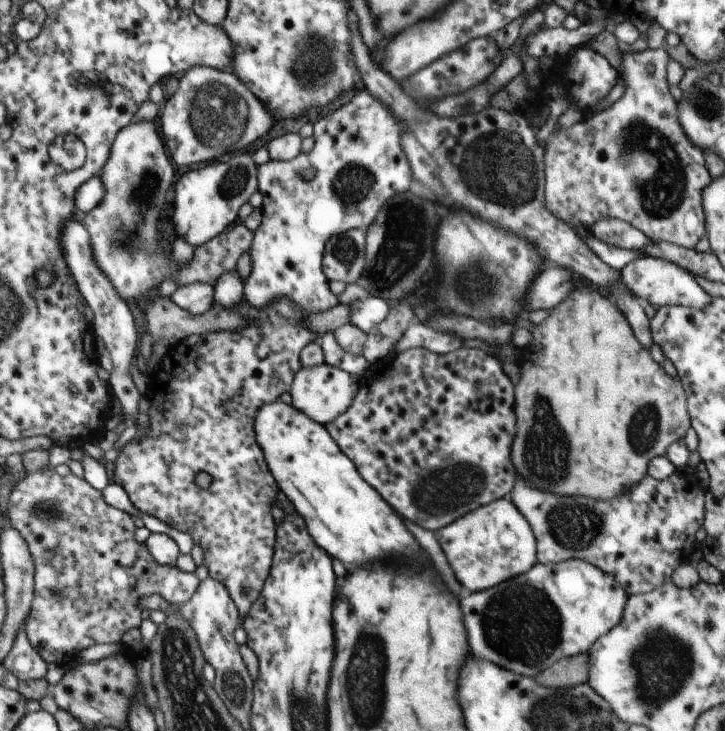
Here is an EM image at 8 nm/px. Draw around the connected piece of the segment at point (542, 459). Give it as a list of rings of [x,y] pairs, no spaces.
[[[574,290],[566,302],[558,304],[550,318],[538,326],[532,328],[532,344],[524,354],[524,364],[519,364],[521,376],[518,384],[515,385],[515,413],[517,416],[516,432],[511,446],[511,461],[517,470],[518,476],[526,478],[528,482],[534,484],[538,490],[546,490],[552,494],[560,496],[586,496],[594,500],[610,500],[616,498],[628,491],[634,485],[637,485],[647,476],[649,462],[656,457],[664,457],[667,454],[668,447],[677,440],[683,439],[686,430],[691,426],[690,415],[687,409],[687,394],[684,390],[681,380],[672,377],[664,371],[660,363],[657,363],[647,348],[644,348],[636,336],[632,334],[626,318],[618,312],[610,300],[610,297],[604,298],[598,292],[588,292],[588,290]]]

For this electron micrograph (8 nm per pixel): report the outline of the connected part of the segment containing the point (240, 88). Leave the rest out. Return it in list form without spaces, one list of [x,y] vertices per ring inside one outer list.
[[[195,66],[187,70],[177,82],[177,90],[172,96],[167,96],[161,104],[160,128],[162,140],[167,154],[178,166],[190,164],[210,164],[216,162],[224,154],[235,155],[246,150],[252,142],[268,134],[269,130],[277,123],[275,116],[250,89],[230,70],[218,70],[212,67]]]

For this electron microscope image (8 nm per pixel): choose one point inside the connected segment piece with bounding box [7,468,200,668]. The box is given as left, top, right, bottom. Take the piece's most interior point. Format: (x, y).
(89, 569)

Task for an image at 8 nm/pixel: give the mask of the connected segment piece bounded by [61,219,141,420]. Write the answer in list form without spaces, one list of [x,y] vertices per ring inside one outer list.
[[[71,219],[63,226],[61,245],[63,248],[65,261],[67,262],[72,278],[75,280],[79,291],[94,313],[92,330],[95,332],[96,339],[102,340],[105,344],[110,358],[113,362],[113,371],[110,373],[109,380],[106,381],[113,398],[117,398],[123,408],[124,418],[135,420],[138,413],[138,401],[141,399],[136,385],[128,370],[130,364],[134,363],[136,342],[138,342],[136,326],[127,302],[115,291],[115,286],[107,279],[106,273],[95,261],[94,253],[90,248],[90,236],[86,232],[87,228],[78,221]]]

